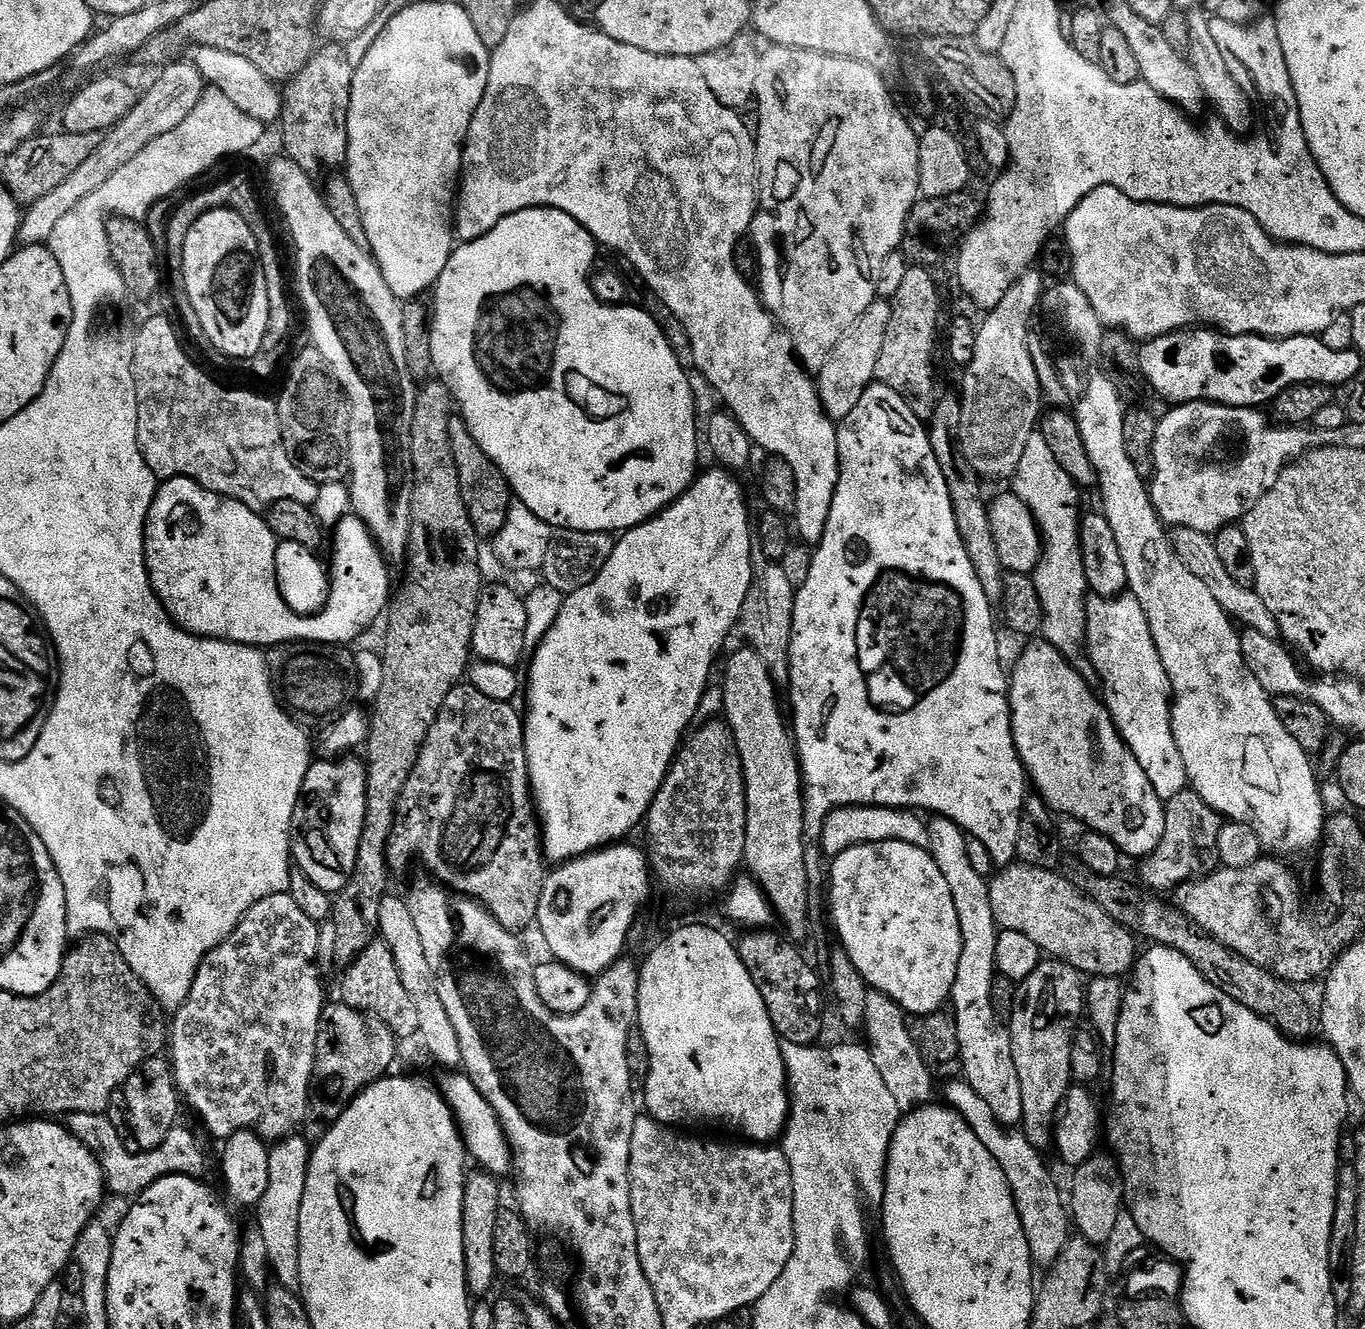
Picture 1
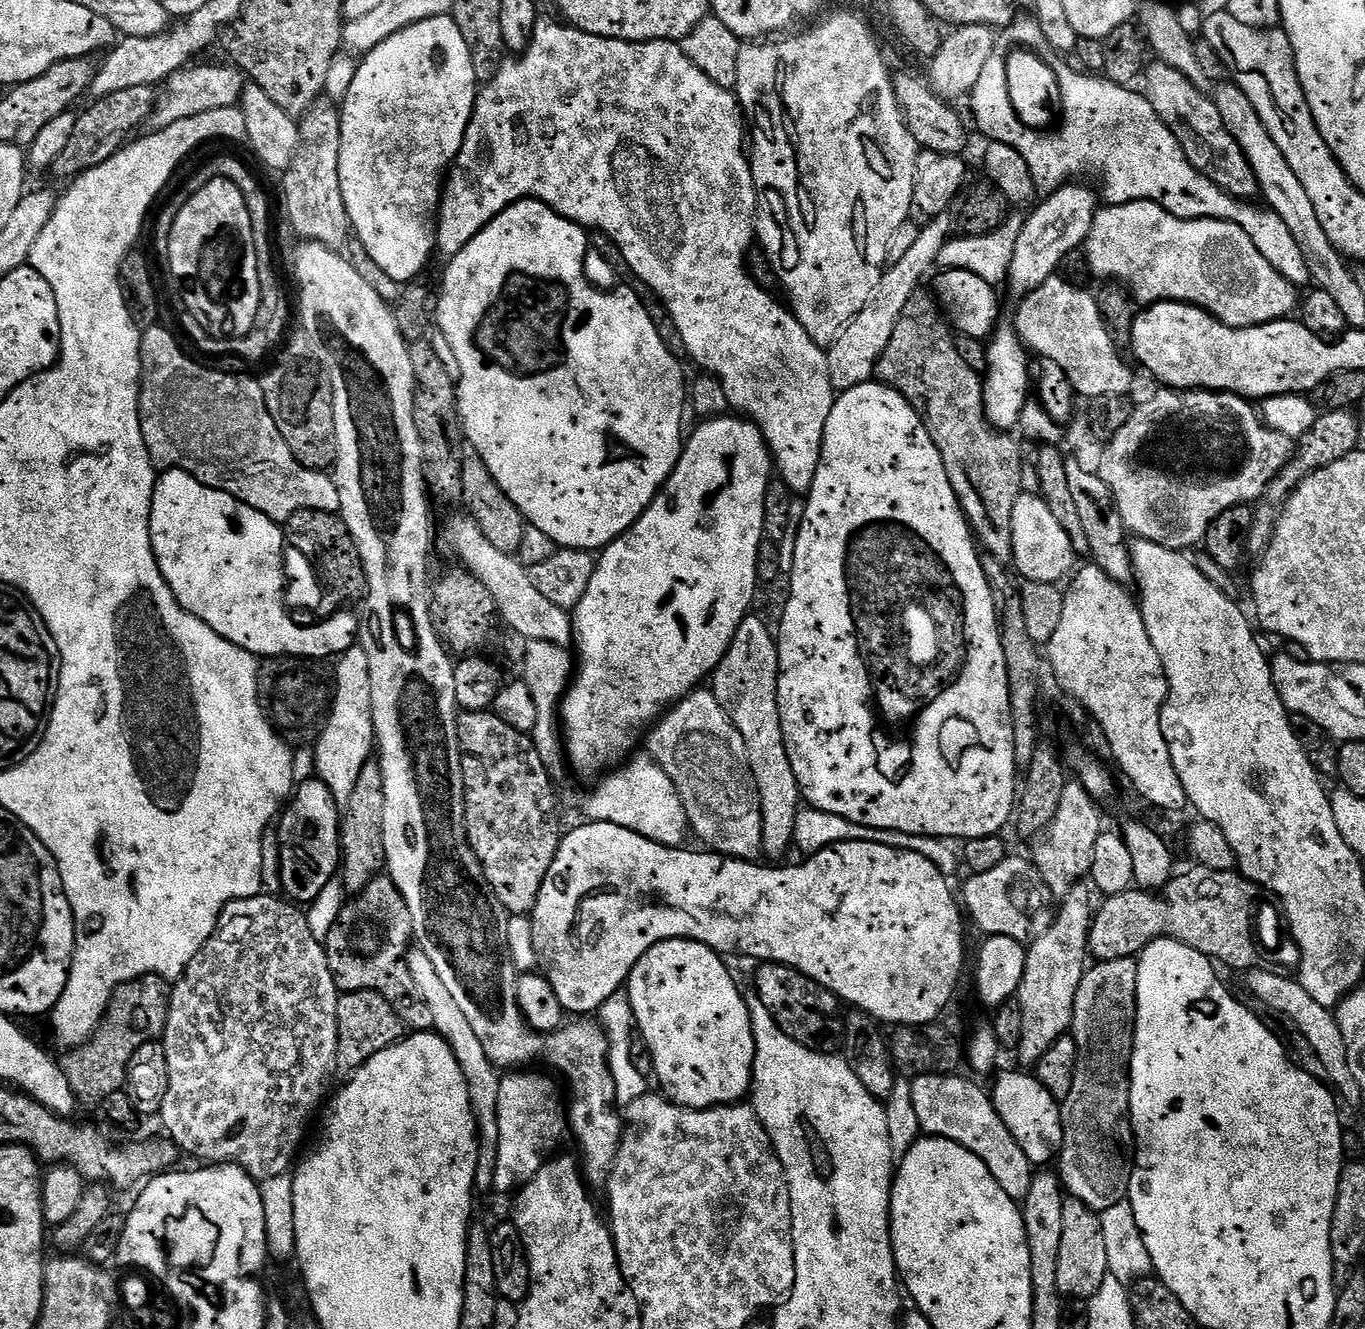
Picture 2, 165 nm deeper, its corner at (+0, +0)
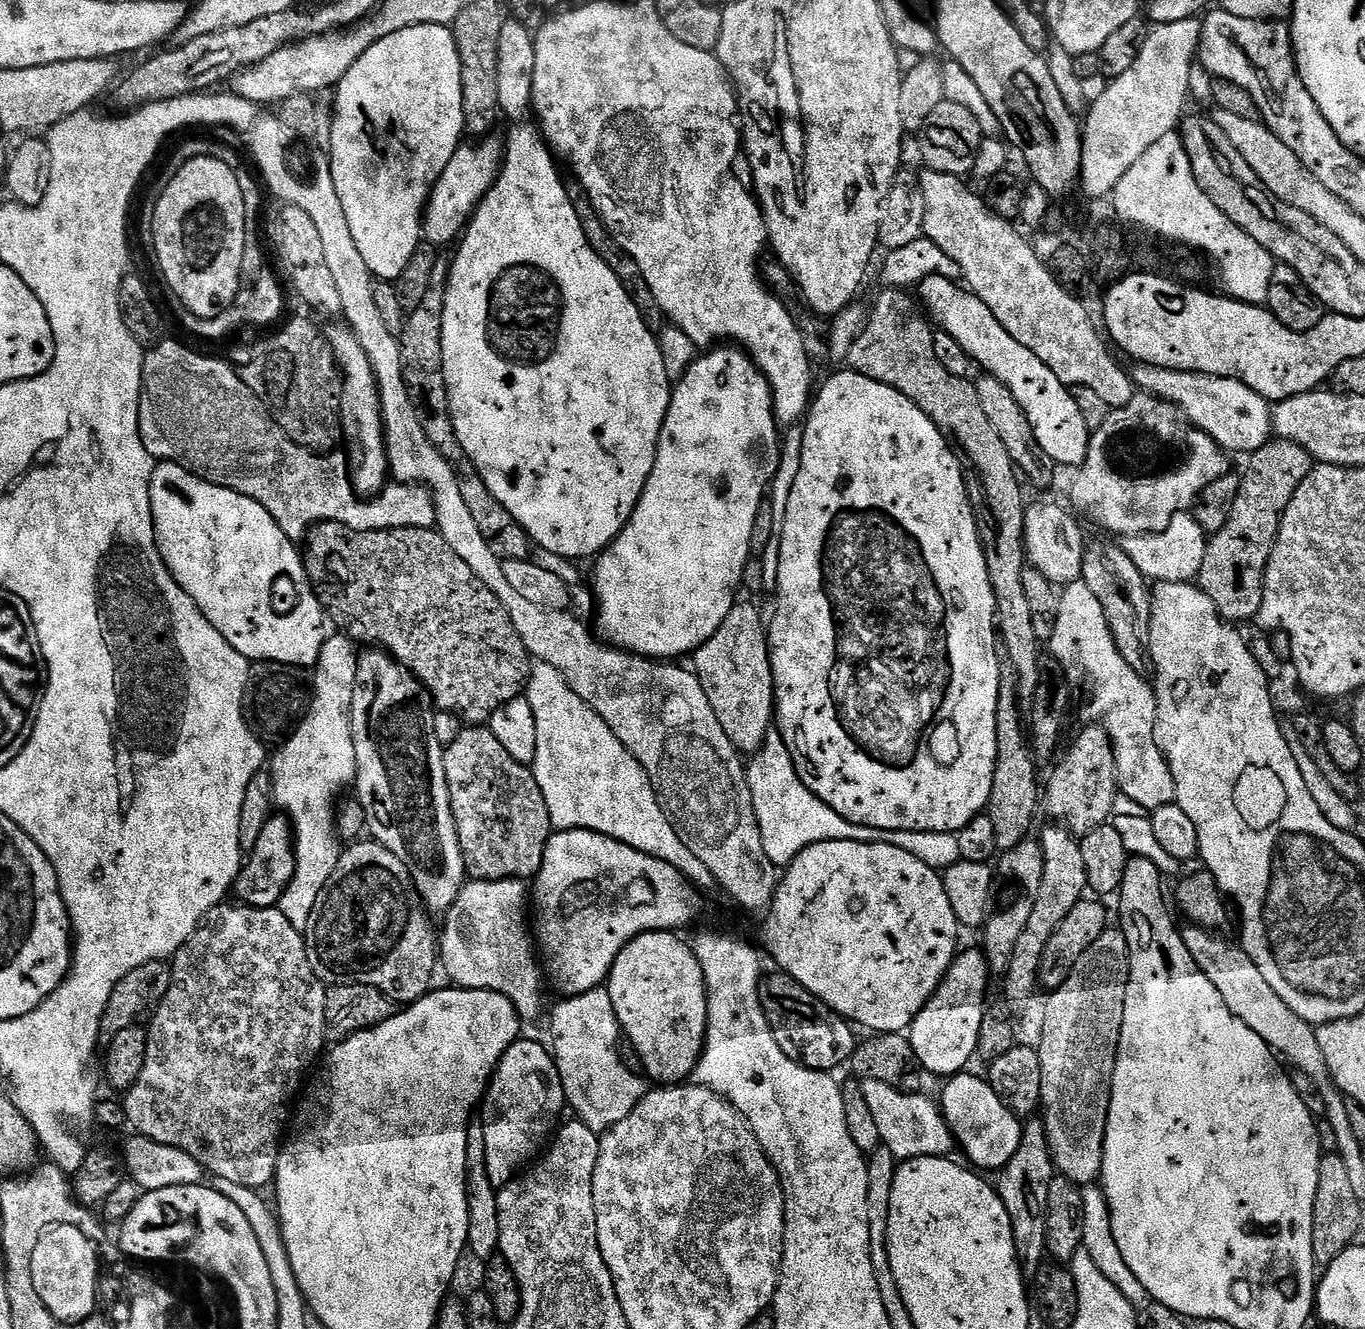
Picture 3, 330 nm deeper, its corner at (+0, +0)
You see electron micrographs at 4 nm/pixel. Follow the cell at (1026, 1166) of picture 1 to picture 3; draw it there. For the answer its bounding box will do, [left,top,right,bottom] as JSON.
[863,1081,954,1161]

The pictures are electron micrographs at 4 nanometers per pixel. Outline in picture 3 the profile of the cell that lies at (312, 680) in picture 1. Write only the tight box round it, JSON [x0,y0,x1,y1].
[242,660,310,746]

